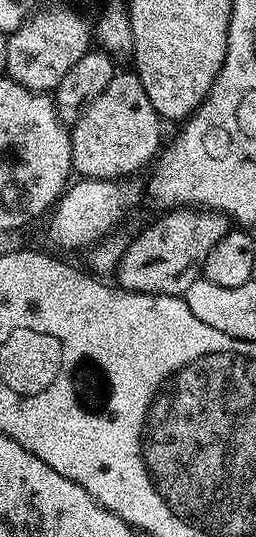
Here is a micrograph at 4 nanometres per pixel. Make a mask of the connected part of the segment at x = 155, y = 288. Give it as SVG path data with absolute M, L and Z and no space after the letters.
M179 206L173 210L163 211L161 215L159 220L152 221L134 241L131 239L127 243L116 269L117 287L153 296L182 296L188 290L188 286L192 286L192 282L196 282L202 276L204 262L208 262L212 246L216 246L216 242L220 242L224 234L232 231L230 217L222 212L212 212L209 208Z

